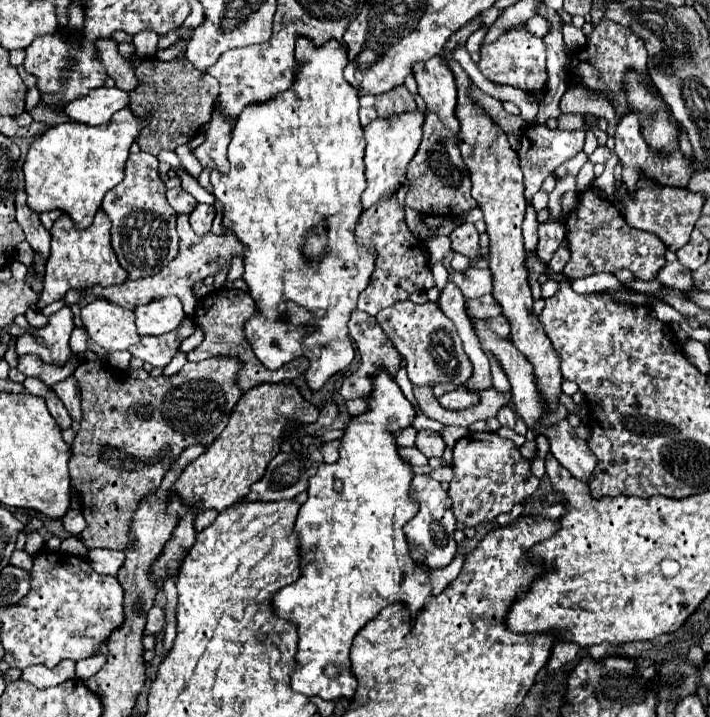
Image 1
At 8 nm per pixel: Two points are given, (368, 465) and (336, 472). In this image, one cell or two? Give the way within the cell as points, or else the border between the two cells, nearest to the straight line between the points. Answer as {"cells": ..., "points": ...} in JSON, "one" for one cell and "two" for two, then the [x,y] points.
{"cells":"one","points":[[344,465]]}

